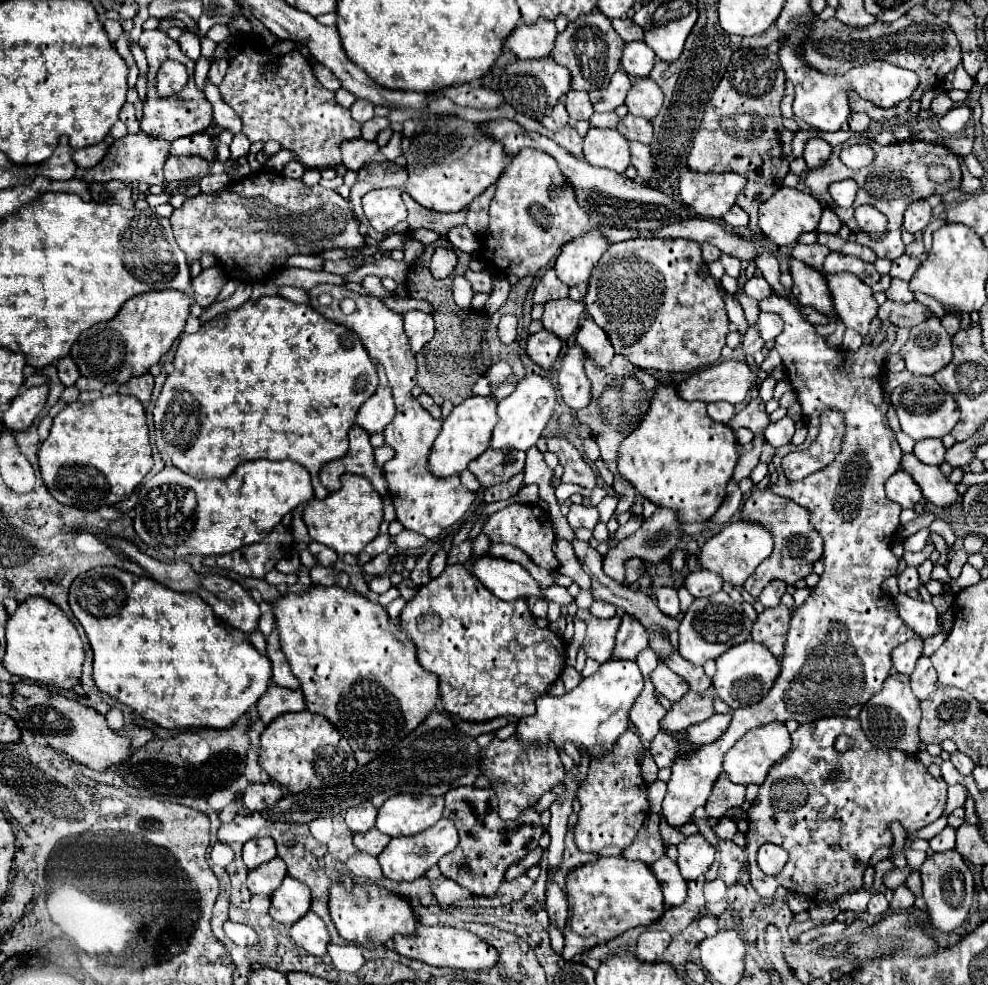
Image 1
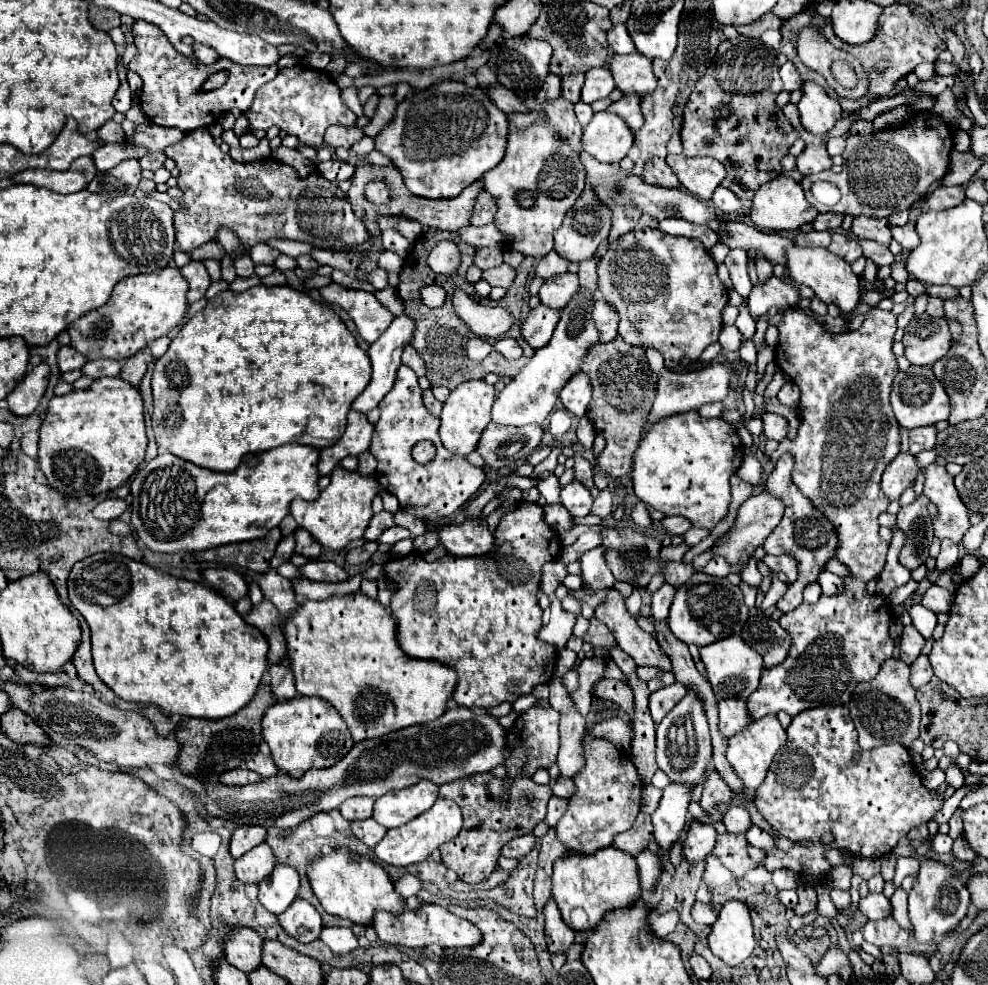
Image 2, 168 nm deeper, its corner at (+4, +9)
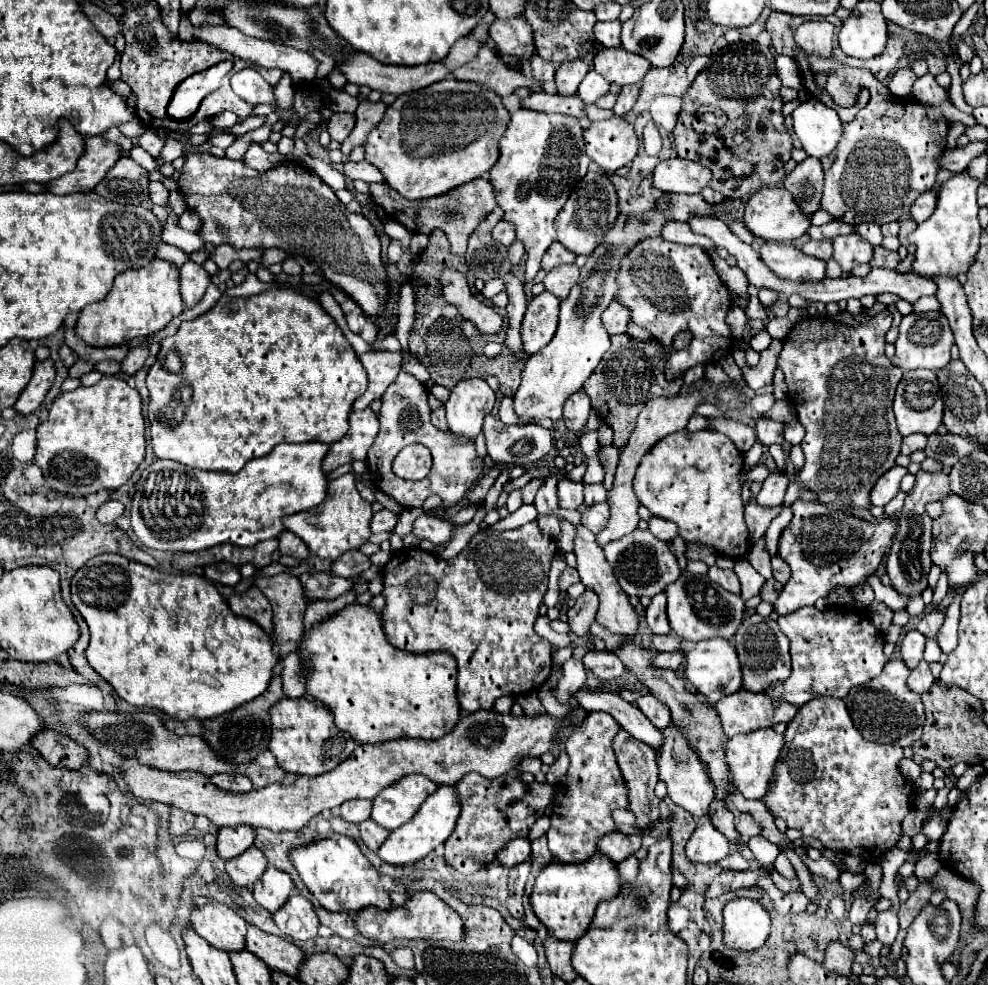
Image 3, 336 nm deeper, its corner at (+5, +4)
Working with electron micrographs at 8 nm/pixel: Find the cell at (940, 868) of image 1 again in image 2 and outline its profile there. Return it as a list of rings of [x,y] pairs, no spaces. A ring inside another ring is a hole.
[[[921,858],[919,880],[909,892],[909,918],[913,922],[913,938],[919,944],[929,944],[937,940],[937,936],[943,936],[945,932],[953,930],[965,918],[967,910],[969,910],[969,892],[957,880],[955,870],[941,862]]]

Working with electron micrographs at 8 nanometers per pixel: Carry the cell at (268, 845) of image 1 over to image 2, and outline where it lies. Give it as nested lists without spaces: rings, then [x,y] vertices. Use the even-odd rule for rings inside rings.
[[[239,826],[231,834],[229,852],[233,858],[241,858],[245,852],[249,852],[253,846],[259,846],[265,840],[267,830],[261,826]]]

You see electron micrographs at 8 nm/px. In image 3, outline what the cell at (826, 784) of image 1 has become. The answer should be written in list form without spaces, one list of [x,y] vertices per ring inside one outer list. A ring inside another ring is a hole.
[[[818,697],[798,709],[784,733],[784,749],[774,765],[772,783],[764,795],[764,803],[772,817],[786,821],[788,829],[798,829],[802,835],[818,839],[824,847],[856,855],[864,861],[880,861],[882,855],[896,847],[902,837],[902,821],[912,811],[914,783],[900,773],[904,753],[894,745],[868,743],[852,725],[842,699]]]

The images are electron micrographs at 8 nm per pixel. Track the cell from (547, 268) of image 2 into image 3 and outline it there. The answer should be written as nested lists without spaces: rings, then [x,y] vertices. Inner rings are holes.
[[[552,243],[552,247],[548,249],[548,253],[544,255],[542,259],[542,269],[544,271],[552,271],[554,267],[558,265],[564,265],[564,263],[574,263],[576,255],[568,249],[564,249],[560,243]]]

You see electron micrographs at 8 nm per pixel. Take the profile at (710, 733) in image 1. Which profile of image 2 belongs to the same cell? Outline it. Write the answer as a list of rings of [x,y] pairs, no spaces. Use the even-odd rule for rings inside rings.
[[[745,698],[719,700],[719,720],[721,720],[721,732],[727,738],[745,730],[749,724],[753,724],[753,718],[747,712],[747,700]]]

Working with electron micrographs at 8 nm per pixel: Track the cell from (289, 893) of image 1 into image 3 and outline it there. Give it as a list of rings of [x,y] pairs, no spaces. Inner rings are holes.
[[[270,865],[264,871],[262,879],[256,881],[252,893],[254,893],[254,899],[258,905],[268,909],[270,913],[276,913],[288,901],[288,897],[294,893],[294,889],[296,887],[294,887],[290,875]]]

